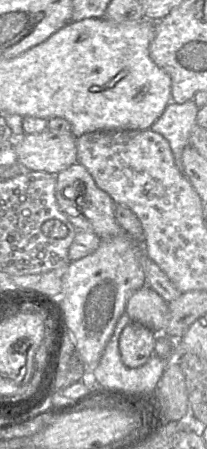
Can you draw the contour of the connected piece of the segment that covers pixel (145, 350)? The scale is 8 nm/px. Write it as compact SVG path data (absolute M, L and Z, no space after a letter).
M130 321L121 331L118 349L122 363L137 368L152 356L156 333L147 327Z

